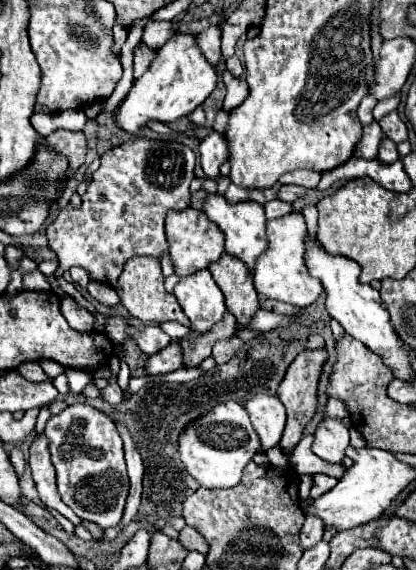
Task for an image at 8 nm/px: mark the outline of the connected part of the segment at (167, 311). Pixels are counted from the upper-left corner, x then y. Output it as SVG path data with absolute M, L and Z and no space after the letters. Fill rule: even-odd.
M131 257L123 267L123 273L115 285L115 291L121 299L121 303L125 305L125 309L141 321L169 321L169 319L173 319L183 325L189 325L189 319L185 317L179 301L175 299L175 295L165 291L163 281L165 281L165 277L161 273L161 265L159 265L157 257Z

